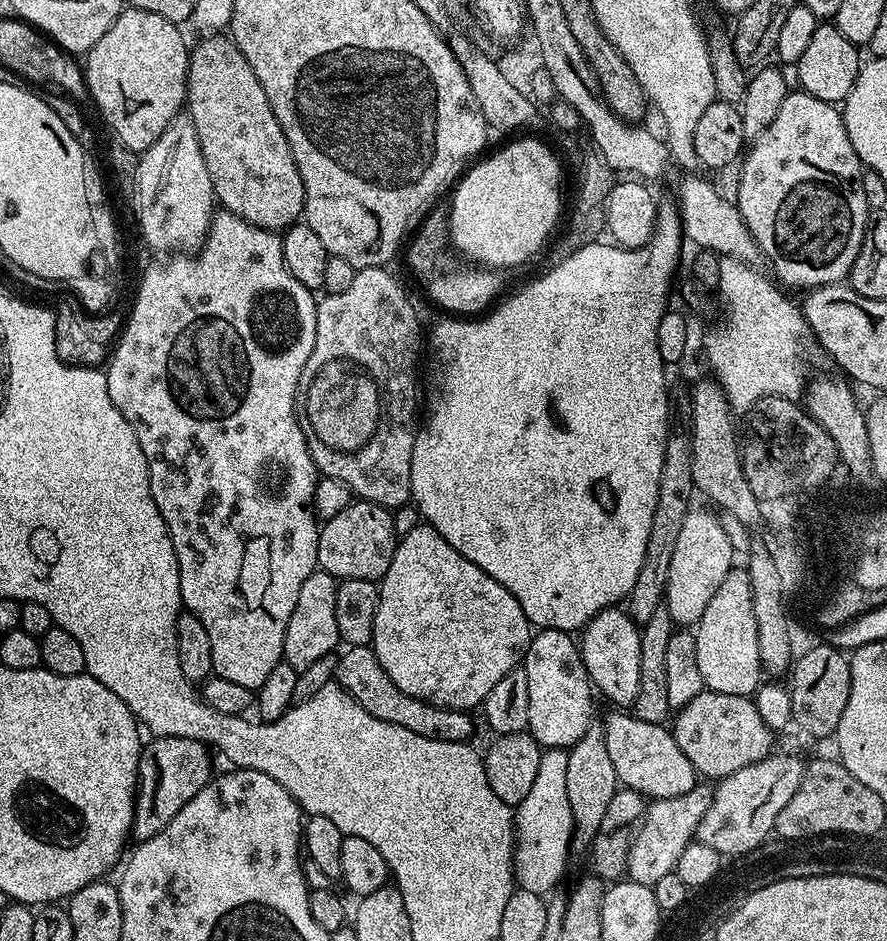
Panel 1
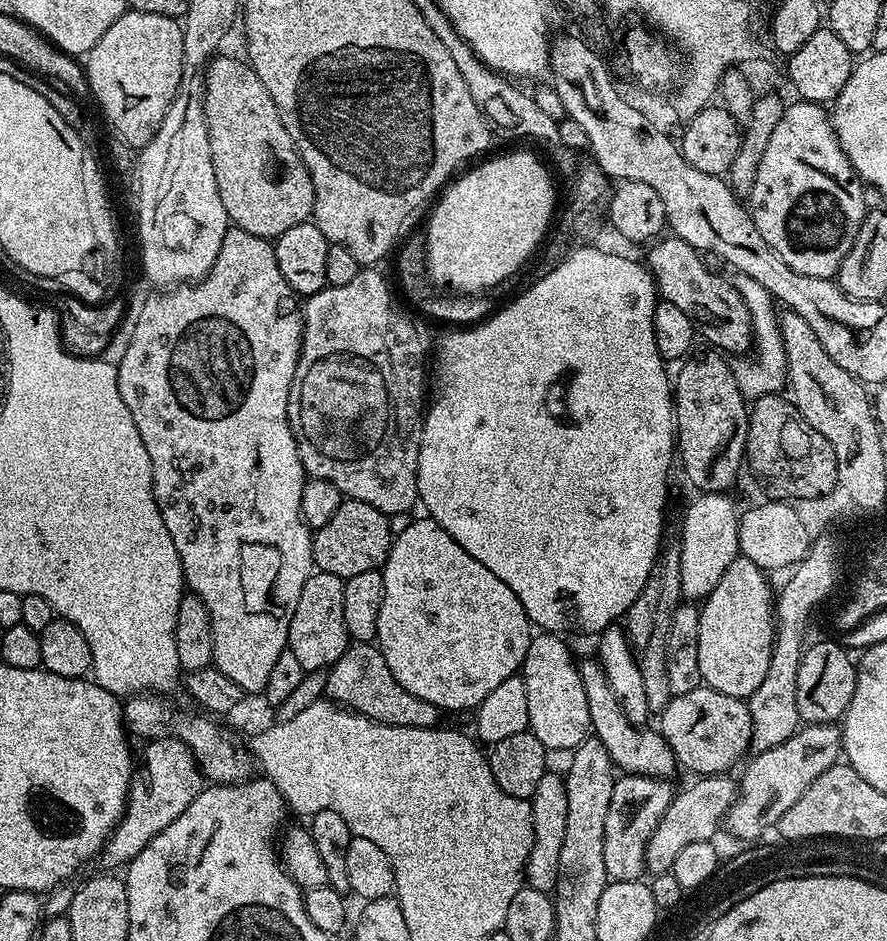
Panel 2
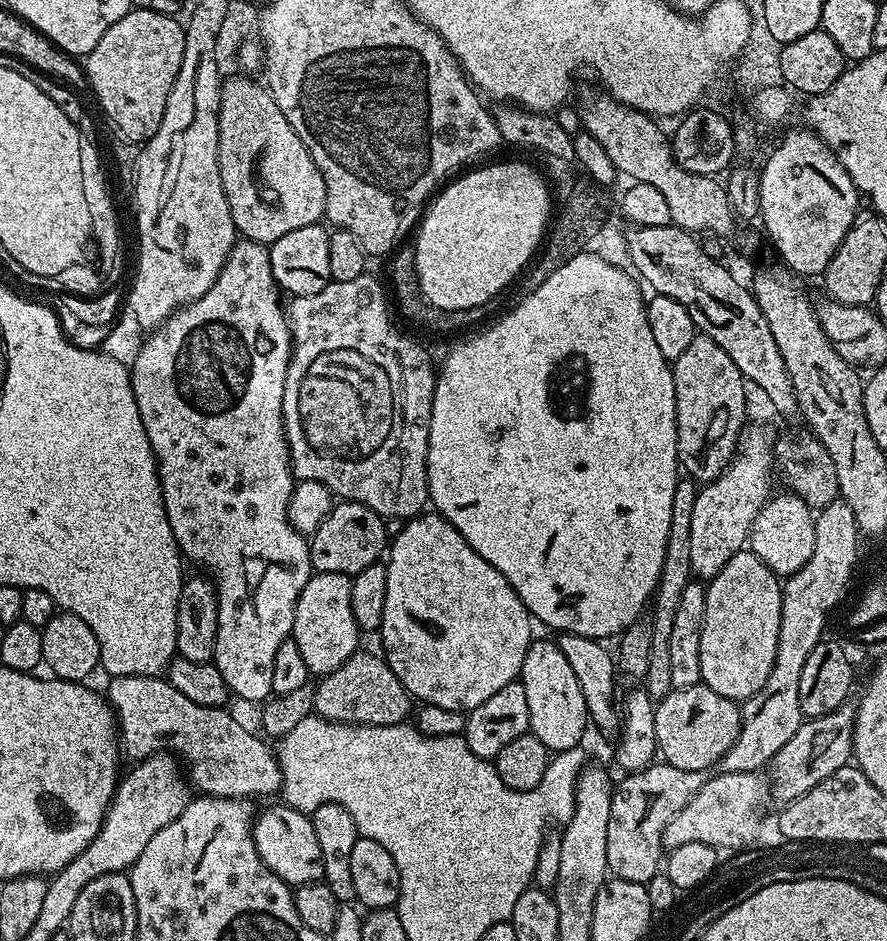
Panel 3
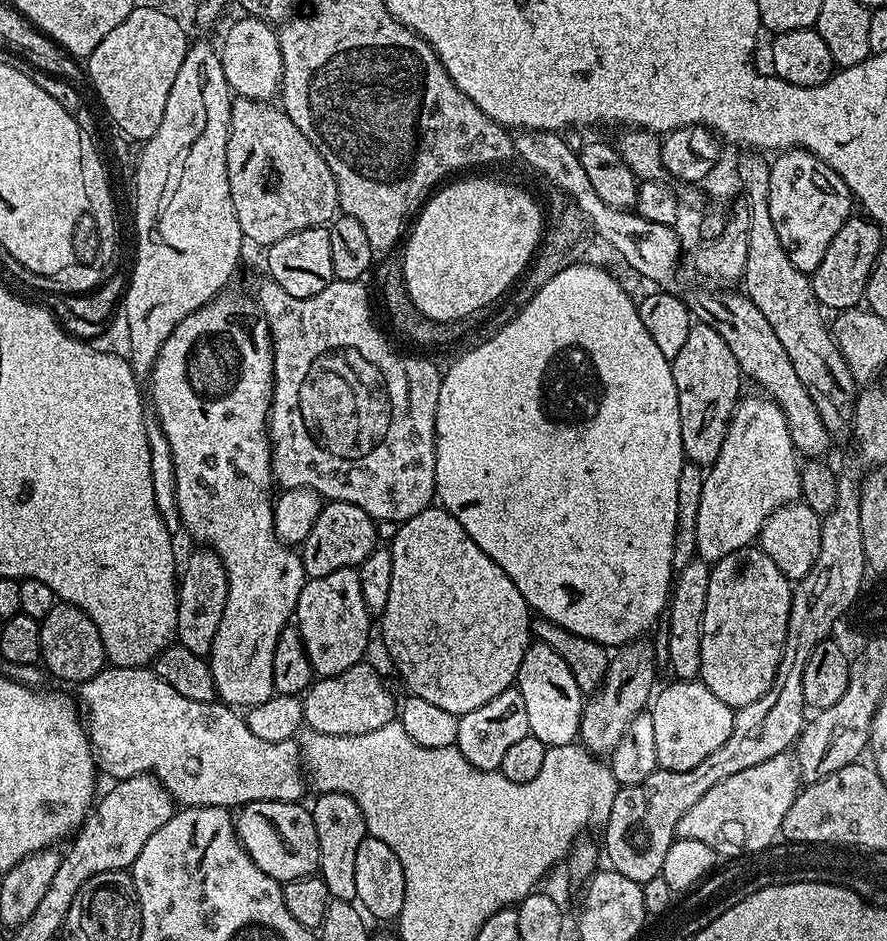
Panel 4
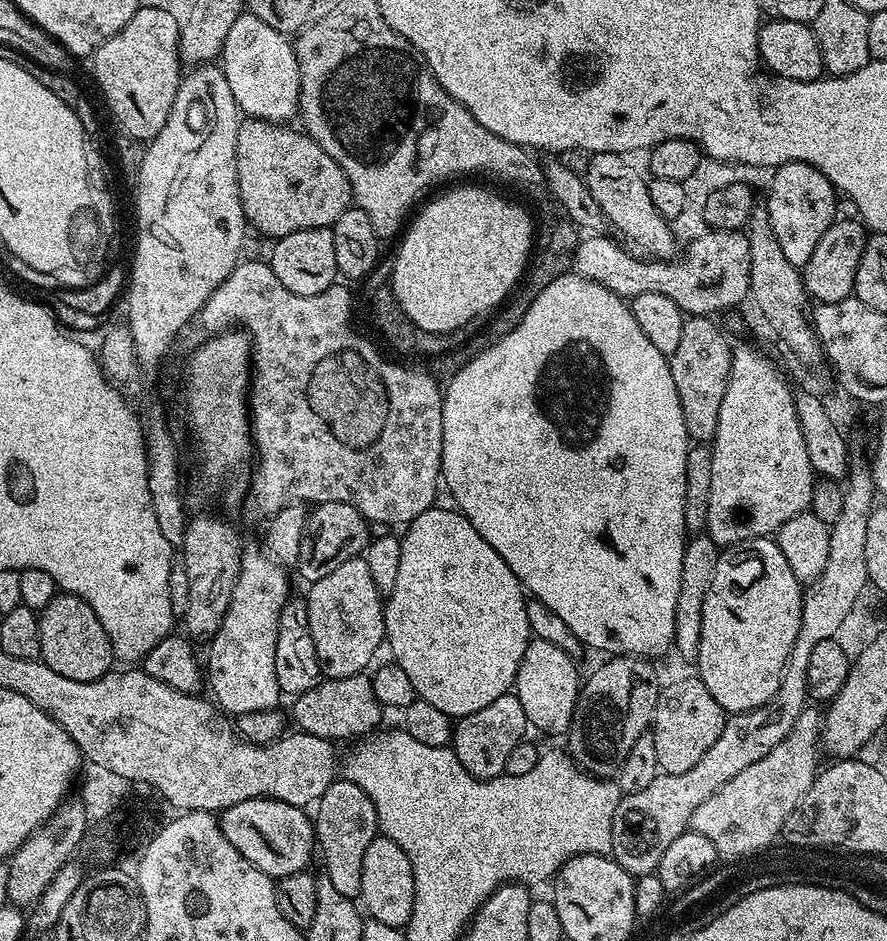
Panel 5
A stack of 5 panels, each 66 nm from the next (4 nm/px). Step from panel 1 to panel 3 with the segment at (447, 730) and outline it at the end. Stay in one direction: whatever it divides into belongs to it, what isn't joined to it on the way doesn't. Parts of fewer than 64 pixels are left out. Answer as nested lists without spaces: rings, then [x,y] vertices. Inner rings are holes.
[[[357,650],[353,656],[346,658],[346,662],[342,662],[342,666],[338,666],[338,670],[334,670],[328,676],[319,677],[318,683],[315,685],[316,693],[312,703],[315,715],[339,724],[373,724],[374,726],[404,724],[410,714],[412,704],[414,705],[412,697],[402,686],[397,675],[390,670],[388,661],[384,659],[383,655],[376,653],[375,656],[372,652],[364,651]]]

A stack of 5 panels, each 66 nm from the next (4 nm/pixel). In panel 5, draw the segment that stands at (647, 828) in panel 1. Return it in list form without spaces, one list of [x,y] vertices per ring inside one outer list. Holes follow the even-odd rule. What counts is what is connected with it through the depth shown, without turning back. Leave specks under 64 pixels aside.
[[[808,706],[794,730],[790,730],[766,758],[730,778],[722,790],[710,794],[710,798],[694,810],[691,831],[710,838],[721,857],[752,856],[773,847],[777,843],[776,835],[785,831],[792,811],[800,805],[800,799],[816,780],[822,764],[820,752],[822,756],[822,716]]]

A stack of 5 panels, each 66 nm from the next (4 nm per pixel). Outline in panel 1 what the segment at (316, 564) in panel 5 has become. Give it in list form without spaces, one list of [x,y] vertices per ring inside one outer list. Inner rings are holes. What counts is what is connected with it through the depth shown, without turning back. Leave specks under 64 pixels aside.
[[[357,499],[348,504],[346,510],[320,524],[316,555],[319,571],[330,573],[337,581],[362,578],[379,582],[386,570],[390,570],[397,539],[392,512],[369,500]]]

